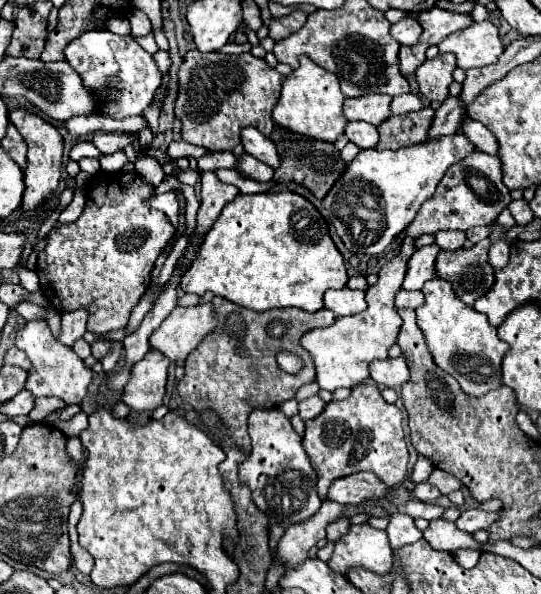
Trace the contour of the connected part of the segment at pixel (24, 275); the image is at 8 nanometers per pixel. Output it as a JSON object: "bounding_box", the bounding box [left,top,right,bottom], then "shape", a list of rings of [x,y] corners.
{"bounding_box":[17,267,41,292],"shape":[[[20,267],[17,272],[20,277],[20,285],[27,291],[36,292],[41,289],[40,281],[36,272],[26,269],[25,267]]]}

